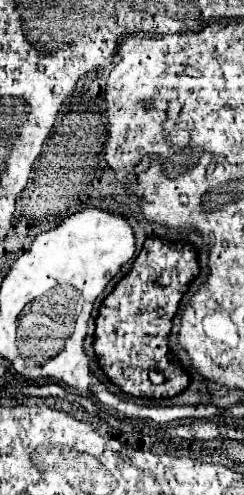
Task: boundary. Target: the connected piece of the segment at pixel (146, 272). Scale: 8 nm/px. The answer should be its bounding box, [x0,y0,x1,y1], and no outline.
[94,237,198,399]

